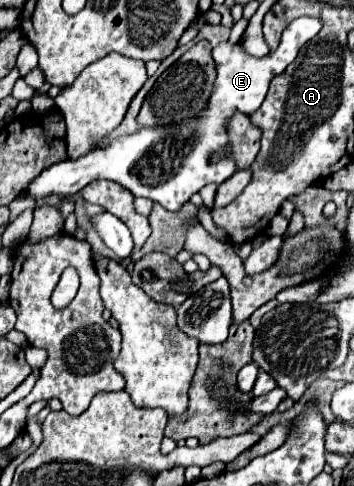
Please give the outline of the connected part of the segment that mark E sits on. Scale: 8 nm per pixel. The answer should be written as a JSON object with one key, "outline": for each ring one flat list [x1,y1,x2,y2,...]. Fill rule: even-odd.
{"outline":[[300,16,292,20,282,32,280,46,264,58,252,58,240,44,230,44,228,40,220,42,212,50,212,58,216,62,216,88,200,116,176,126,140,128,134,134,114,138,110,144,94,148,76,160,68,158,64,162,56,162,28,186,26,194,34,198,50,194,72,196,86,184,104,178,122,184,134,196,148,198,170,212,178,212,192,198,192,194,200,192,200,188,210,182,222,184,236,172,236,162,230,154,230,140,226,130,228,118,234,112,248,116,256,112,266,98,270,80,284,72,290,62,294,62,298,50,310,38,314,38,320,28,322,20,316,16]]}

